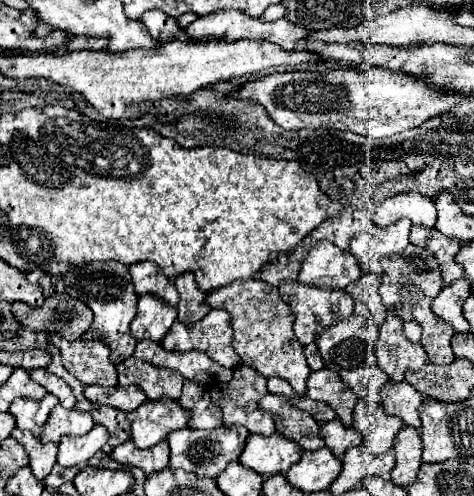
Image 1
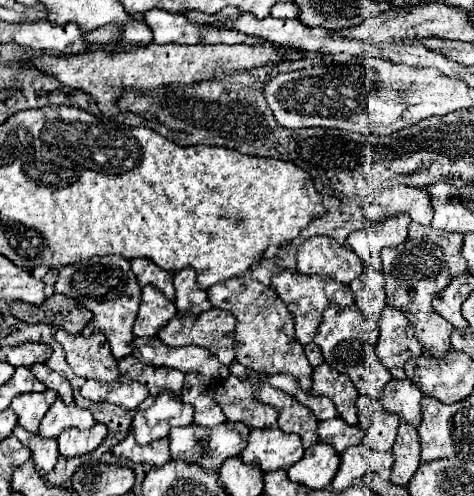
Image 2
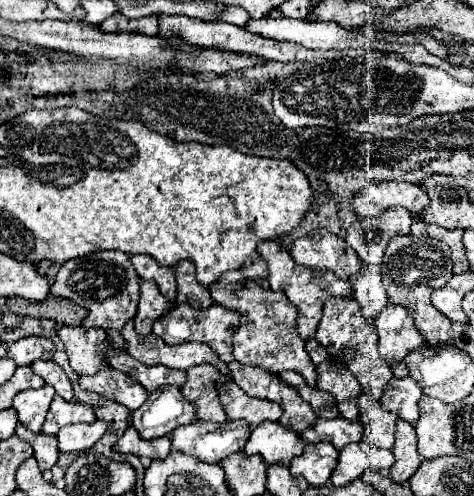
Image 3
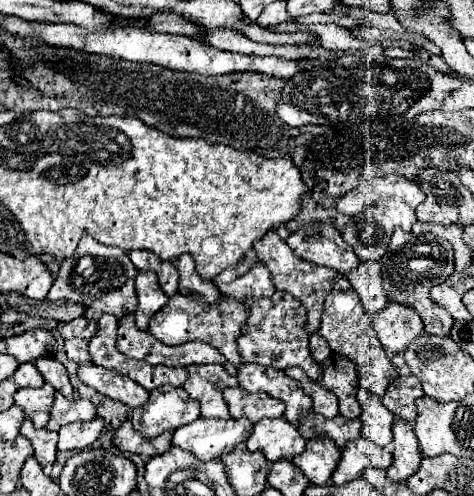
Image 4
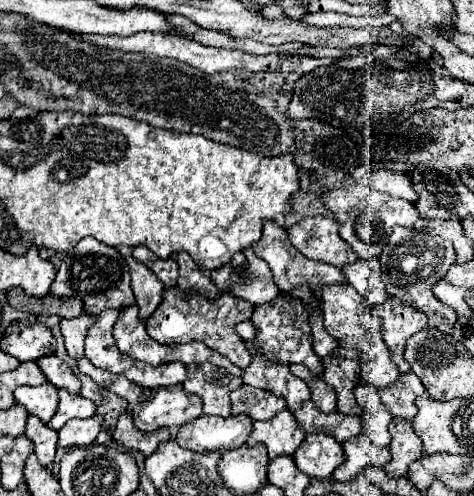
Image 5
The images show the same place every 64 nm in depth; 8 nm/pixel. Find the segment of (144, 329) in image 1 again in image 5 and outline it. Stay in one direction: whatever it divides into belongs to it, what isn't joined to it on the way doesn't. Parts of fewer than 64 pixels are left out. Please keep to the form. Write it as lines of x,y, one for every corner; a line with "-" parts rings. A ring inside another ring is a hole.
124,256
128,266
130,266
130,276
132,276
132,292
136,298
136,304
140,306
140,316
144,320
148,320
152,316
152,312
158,308
158,304
162,302
162,284
160,280
138,260
134,260
132,256

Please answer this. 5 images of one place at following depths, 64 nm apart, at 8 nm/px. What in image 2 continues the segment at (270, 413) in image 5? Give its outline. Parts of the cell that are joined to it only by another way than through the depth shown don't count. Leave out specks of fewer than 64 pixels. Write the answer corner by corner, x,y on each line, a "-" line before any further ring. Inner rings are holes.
228,376
216,388
214,398
230,422
244,422
250,428
270,428
276,424
278,412
268,404
260,404
254,398
252,386
252,382
248,384
236,376

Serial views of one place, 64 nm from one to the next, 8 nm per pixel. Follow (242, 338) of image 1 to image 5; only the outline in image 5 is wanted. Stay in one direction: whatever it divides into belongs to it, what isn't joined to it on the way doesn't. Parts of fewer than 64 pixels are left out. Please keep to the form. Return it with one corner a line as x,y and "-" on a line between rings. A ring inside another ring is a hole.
278,294
272,302
260,304
254,308
252,324
258,328
256,338
248,344
248,350
264,354
272,362
280,364
304,364
314,376
322,374
322,360
312,348
312,334
308,324
308,312
300,300
290,294

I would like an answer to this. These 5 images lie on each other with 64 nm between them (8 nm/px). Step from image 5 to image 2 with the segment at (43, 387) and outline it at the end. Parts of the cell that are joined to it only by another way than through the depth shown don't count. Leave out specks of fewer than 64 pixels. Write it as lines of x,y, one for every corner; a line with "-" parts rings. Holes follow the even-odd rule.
46,388
44,392
28,392
28,394
16,396
12,400
12,410
18,414
18,424
28,432
36,434
44,414
48,412
48,408
56,398
58,398
56,392
52,392
50,388

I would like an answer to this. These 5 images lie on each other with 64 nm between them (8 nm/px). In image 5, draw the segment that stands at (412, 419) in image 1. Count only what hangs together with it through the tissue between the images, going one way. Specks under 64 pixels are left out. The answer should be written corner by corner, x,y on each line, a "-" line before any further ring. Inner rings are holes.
414,372
402,374
392,386
380,390
382,404
392,412
392,416
404,416
412,420
416,416
416,398
424,394
424,386

